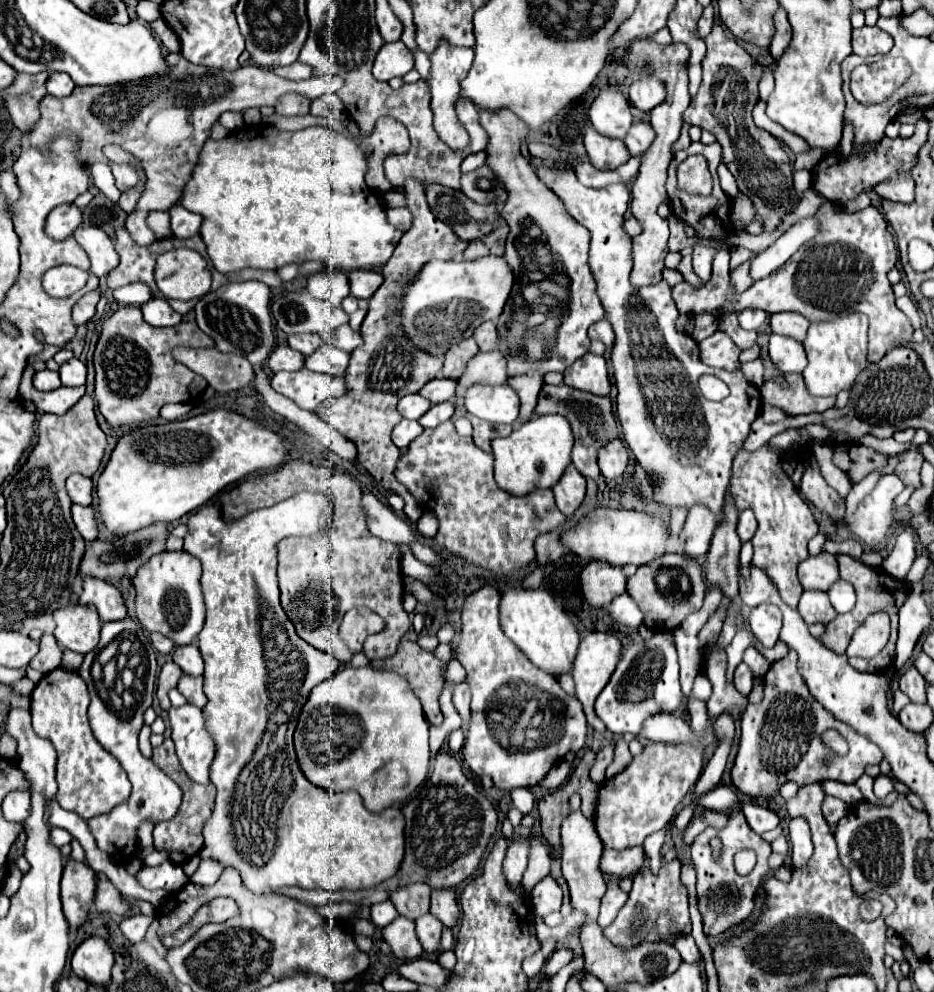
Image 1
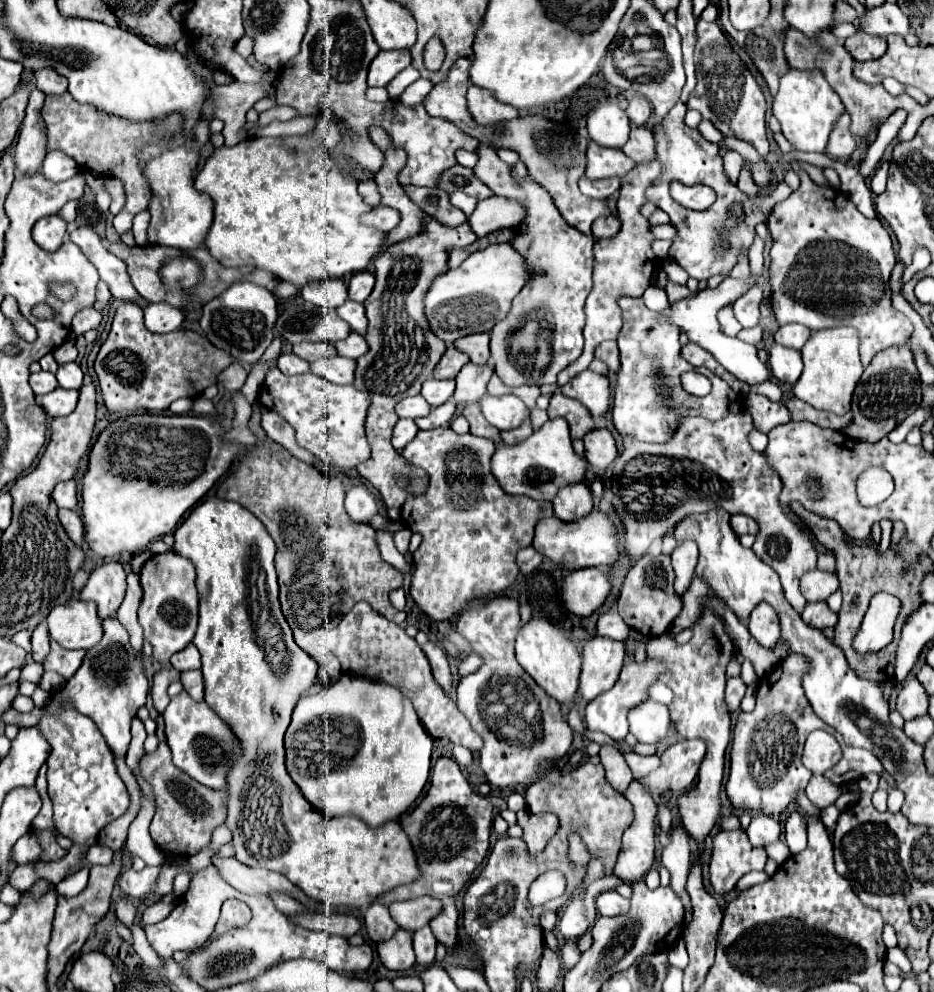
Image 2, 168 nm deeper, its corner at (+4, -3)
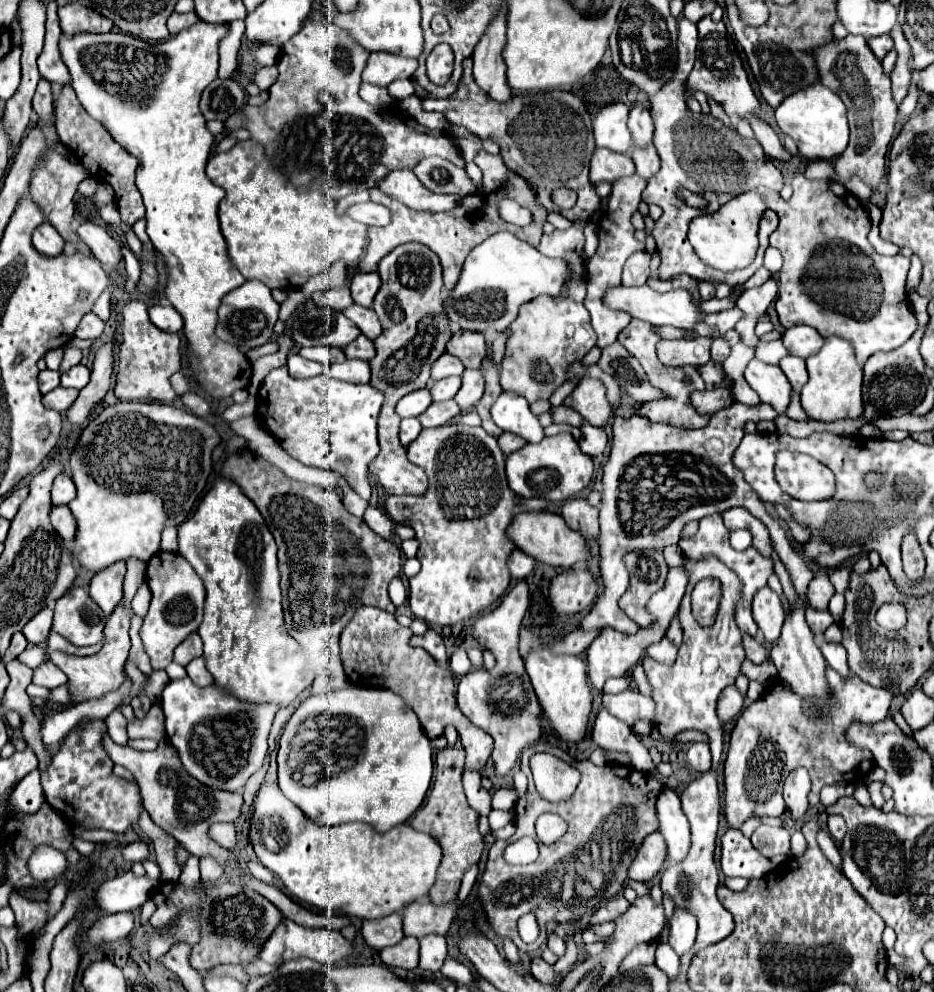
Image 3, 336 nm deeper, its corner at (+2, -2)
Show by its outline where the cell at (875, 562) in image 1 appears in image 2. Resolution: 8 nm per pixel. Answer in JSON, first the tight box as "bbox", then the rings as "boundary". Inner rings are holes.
{"bbox":[801,569,839,603],"boundary":[[[815,569],[805,573],[805,577],[801,577],[801,593],[809,603],[825,601],[837,589],[839,589],[839,581],[835,573],[825,573]]]}

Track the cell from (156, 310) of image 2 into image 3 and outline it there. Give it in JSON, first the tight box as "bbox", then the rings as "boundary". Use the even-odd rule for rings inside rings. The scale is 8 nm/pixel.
{"bbox":[149,304,183,332],"boundary":[[[157,304],[149,308],[151,322],[165,332],[179,332],[183,328],[181,314],[171,304]]]}

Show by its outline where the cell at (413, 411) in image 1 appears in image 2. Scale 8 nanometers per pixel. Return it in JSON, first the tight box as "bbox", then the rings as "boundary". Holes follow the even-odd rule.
{"bbox":[395,395,431,419],"boundary":[[[417,395],[417,397],[407,397],[407,399],[399,401],[395,411],[397,411],[399,417],[417,419],[417,417],[425,417],[431,411],[431,407],[429,407],[429,403],[421,395]]]}

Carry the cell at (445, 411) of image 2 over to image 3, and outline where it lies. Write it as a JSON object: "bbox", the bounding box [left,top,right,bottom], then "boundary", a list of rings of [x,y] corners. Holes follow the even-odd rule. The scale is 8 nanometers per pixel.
{"bbox":[419,400,461,428],"boundary":[[[447,400],[447,402],[433,402],[421,416],[419,422],[423,424],[423,428],[431,428],[431,426],[443,426],[447,422],[451,422],[453,418],[457,418],[461,414],[459,406],[455,400]]]}

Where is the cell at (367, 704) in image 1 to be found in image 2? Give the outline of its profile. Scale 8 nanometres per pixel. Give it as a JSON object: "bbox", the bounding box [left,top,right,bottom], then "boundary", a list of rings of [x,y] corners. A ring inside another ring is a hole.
{"bbox":[285,675,433,827],"boundary":[[[343,675],[335,685],[323,687],[315,695],[301,697],[285,733],[287,773],[301,795],[329,819],[353,815],[369,827],[399,819],[415,803],[429,777],[431,749],[433,737],[429,737],[411,701],[397,687],[351,675]]]}

